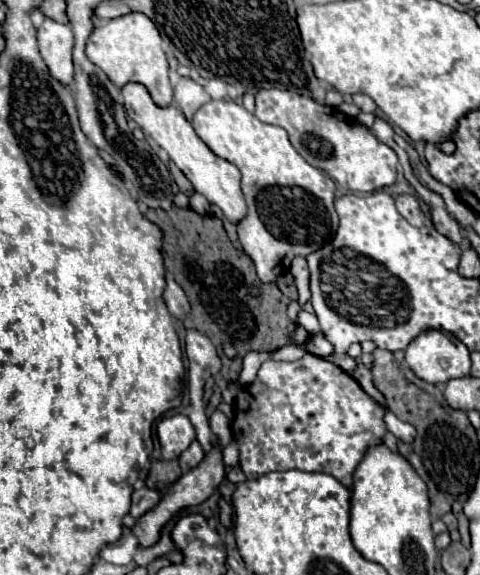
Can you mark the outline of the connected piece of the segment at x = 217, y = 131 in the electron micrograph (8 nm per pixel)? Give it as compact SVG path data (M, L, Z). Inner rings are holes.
M209 101L201 105L191 125L217 157L227 159L241 171L241 189L249 213L239 223L237 233L263 283L275 281L285 273L293 257L307 257L333 241L339 225L333 209L335 183L293 149L285 129L259 121L235 101Z

